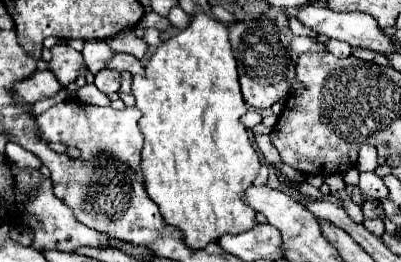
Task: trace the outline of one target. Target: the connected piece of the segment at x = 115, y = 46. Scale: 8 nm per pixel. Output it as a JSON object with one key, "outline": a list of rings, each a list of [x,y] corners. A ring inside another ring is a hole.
{"outline":[[[126,28],[120,34],[116,34],[114,38],[108,38],[106,44],[114,50],[114,52],[126,52],[132,54],[136,58],[142,58],[146,54],[146,42],[142,38],[138,38],[134,34],[134,28]]]}

